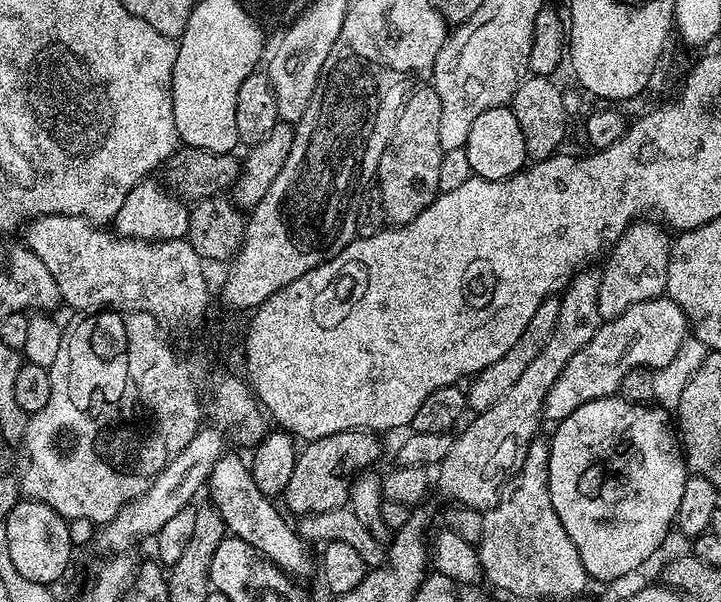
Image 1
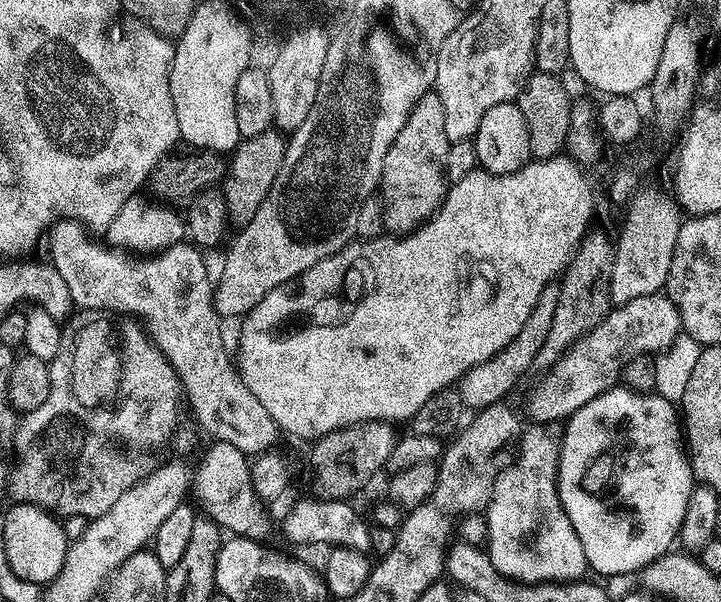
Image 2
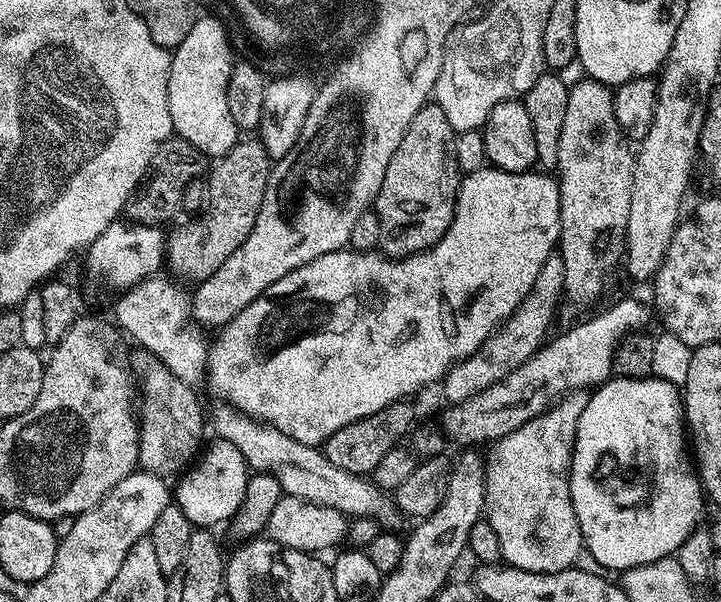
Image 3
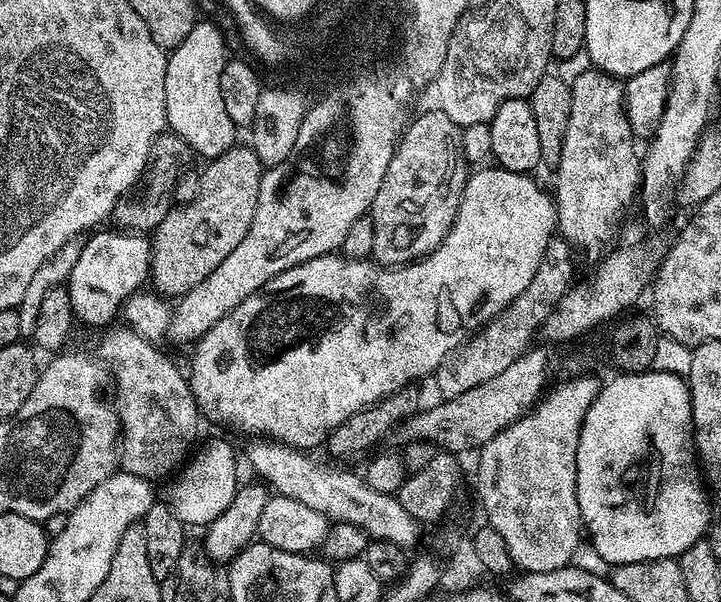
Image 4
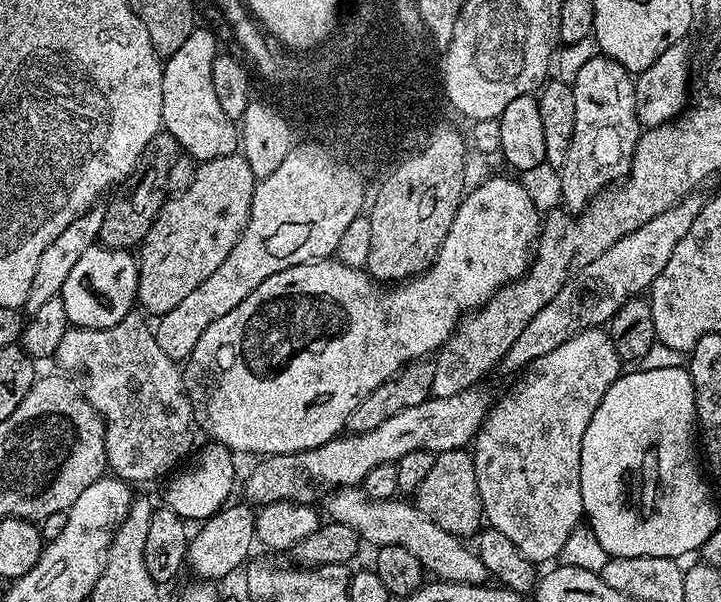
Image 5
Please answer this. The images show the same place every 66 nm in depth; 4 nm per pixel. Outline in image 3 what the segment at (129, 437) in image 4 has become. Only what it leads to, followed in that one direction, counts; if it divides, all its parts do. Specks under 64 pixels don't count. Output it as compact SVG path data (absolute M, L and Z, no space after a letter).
M155 366L156 368L148 368L144 372L144 392L142 388L142 405L140 408L140 462L139 467L146 472L153 472L156 476L161 478L175 477L177 474L183 473L197 459L198 453L201 451L202 443L200 439L204 436L204 428L206 432L206 416L200 413L200 404L196 401L196 396L192 393L193 387L178 379L170 369L163 366Z

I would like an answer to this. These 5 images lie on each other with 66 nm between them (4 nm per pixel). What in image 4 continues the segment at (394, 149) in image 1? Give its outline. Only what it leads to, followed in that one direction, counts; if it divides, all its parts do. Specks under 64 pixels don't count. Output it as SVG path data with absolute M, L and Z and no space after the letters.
M432 106L429 112L422 113L415 120L416 117L405 127L404 134L396 145L396 152L390 158L390 166L386 166L382 186L378 186L378 194L374 194L370 209L374 224L371 259L385 266L399 266L421 260L444 241L458 214L460 199L470 175L470 164L464 158L461 128L450 122L449 116L438 106Z

